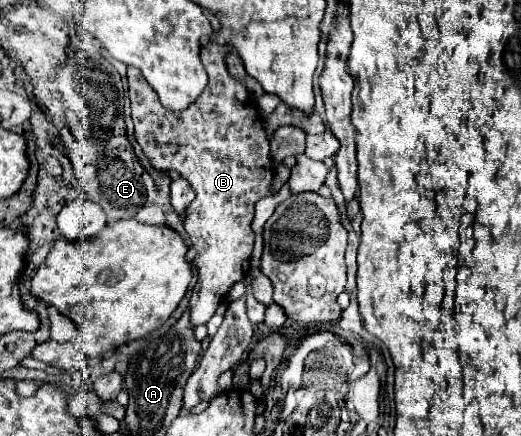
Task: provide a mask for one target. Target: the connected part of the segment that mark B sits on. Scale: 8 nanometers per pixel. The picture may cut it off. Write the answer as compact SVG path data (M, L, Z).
M206 43L200 47L200 61L204 63L204 69L208 73L208 85L200 93L200 97L184 111L166 111L162 103L158 101L158 95L154 89L144 81L142 73L134 67L128 67L128 95L130 95L130 107L132 107L132 121L134 121L134 133L136 141L140 143L142 151L150 159L154 169L174 169L178 171L192 189L196 191L194 201L186 209L184 229L190 233L192 245L196 249L196 273L198 283L192 291L192 297L188 301L190 309L190 323L192 325L206 325L210 317L216 313L218 305L222 303L222 297L232 289L236 281L244 279L251 269L248 257L252 255L254 247L254 231L252 231L252 219L254 219L254 203L266 195L272 195L272 177L274 167L270 161L270 149L268 149L268 135L264 129L264 121L256 109L254 99L248 95L246 87L238 83L224 65L224 55L230 53L226 47L218 47L214 43Z

